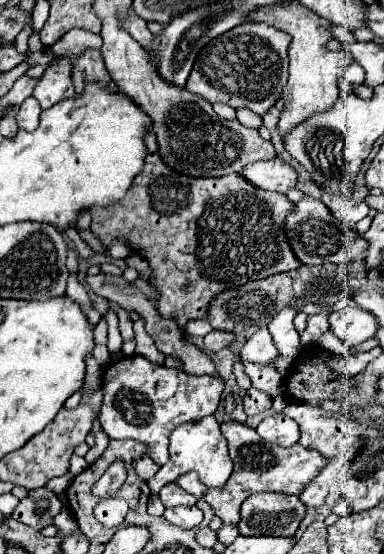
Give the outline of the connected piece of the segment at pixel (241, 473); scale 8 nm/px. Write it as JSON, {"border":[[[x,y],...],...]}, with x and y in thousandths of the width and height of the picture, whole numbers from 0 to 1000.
{"border":[[[604,758],[583,762],[573,769],[573,780],[594,798],[599,827],[609,834],[609,852],[583,881],[563,881],[552,884],[557,892],[531,892],[526,899],[557,917],[563,931],[583,946],[620,946],[630,906],[667,888],[729,888],[729,892],[776,895],[854,838],[854,827],[844,827],[833,816],[802,812],[781,801],[766,801],[750,809],[698,801],[667,783],[661,773],[625,762],[604,762]]]}

